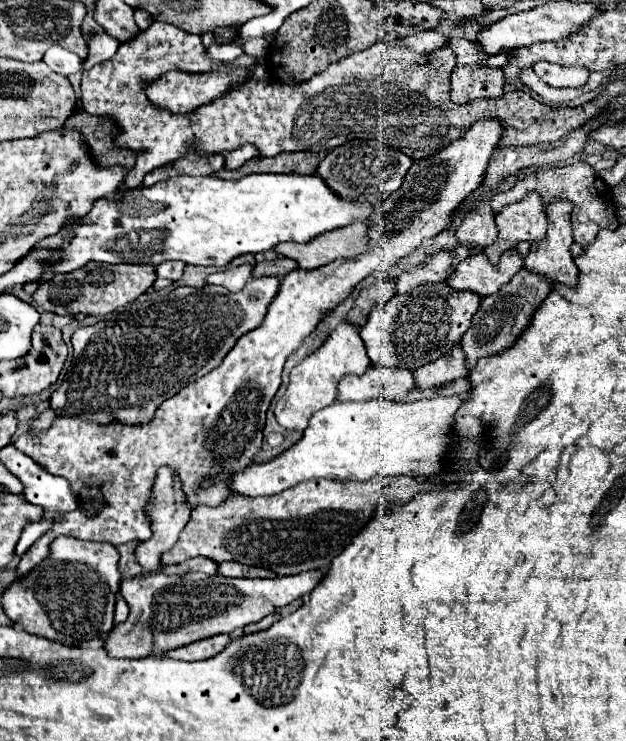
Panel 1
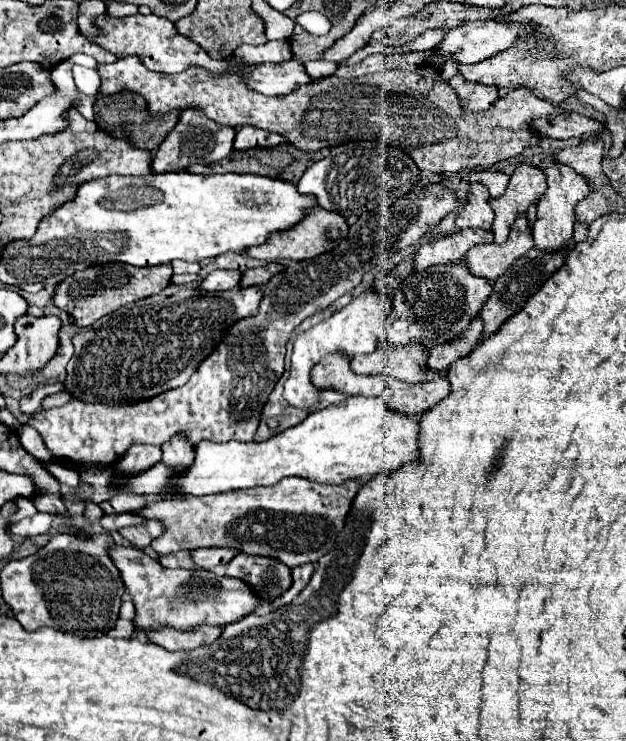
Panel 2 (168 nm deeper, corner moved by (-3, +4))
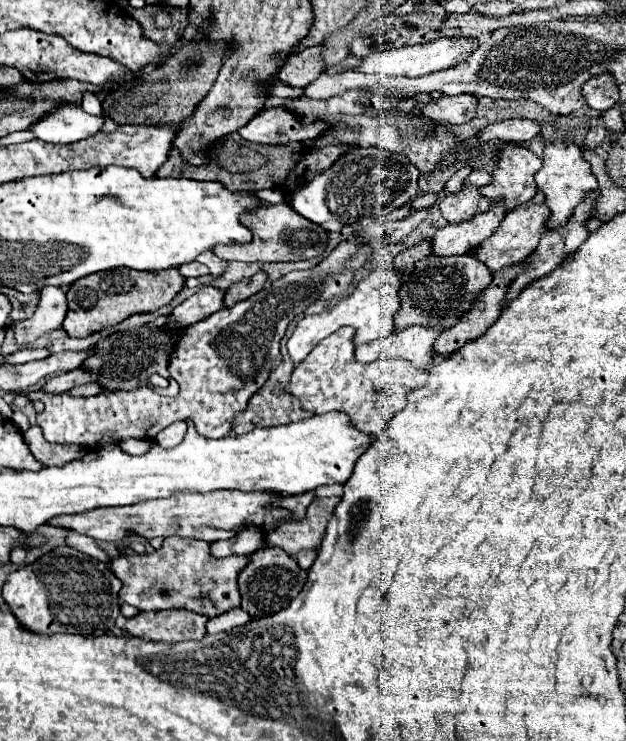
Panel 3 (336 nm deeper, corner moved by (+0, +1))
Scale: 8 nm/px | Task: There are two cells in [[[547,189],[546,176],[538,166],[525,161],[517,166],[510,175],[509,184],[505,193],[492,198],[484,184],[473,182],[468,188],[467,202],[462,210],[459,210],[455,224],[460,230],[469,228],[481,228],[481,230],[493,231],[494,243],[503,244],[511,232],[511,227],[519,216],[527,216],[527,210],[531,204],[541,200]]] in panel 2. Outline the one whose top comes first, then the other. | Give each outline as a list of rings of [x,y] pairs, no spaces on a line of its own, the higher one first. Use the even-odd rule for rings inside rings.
[[[525,161],[510,175],[505,193],[489,199],[494,212],[494,243],[503,244],[519,216],[527,216],[531,204],[541,200],[547,189],[546,176],[538,166]]]
[[[473,182],[468,188],[467,202],[459,210],[455,224],[460,230],[481,228],[492,231],[494,212],[489,205],[491,195],[484,184]]]

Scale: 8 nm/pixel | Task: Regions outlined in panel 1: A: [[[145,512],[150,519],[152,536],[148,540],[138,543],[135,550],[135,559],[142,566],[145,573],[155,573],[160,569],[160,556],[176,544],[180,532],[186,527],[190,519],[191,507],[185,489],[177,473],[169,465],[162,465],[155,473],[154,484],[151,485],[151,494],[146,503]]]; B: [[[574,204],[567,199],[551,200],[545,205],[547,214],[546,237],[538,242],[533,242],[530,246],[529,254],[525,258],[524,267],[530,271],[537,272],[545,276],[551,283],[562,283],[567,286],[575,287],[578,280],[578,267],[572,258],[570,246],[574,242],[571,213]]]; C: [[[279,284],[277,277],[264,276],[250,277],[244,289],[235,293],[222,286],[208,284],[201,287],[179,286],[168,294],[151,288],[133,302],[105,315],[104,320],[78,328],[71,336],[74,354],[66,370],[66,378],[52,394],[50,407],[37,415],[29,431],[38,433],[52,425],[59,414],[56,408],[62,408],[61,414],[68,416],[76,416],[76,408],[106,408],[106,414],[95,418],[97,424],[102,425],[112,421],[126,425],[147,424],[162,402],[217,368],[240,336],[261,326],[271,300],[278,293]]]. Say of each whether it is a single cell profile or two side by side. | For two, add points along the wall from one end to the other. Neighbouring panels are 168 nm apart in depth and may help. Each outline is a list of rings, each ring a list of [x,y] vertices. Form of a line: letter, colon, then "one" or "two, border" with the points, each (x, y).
A: one
B: one
C: one

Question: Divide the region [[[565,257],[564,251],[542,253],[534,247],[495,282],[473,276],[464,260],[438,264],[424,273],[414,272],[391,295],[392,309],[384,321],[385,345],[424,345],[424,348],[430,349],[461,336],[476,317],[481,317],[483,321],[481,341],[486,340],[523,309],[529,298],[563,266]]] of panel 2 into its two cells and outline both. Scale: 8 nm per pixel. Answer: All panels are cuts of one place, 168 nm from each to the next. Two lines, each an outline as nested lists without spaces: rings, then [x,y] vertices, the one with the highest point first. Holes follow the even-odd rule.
[[[534,247],[522,256],[521,259],[517,259],[516,263],[508,268],[508,271],[499,276],[499,279],[492,282],[491,294],[485,301],[485,304],[482,305],[478,315],[483,321],[481,341],[493,336],[499,328],[504,326],[505,321],[510,320],[511,316],[520,312],[529,301],[529,298],[536,294],[551,275],[563,266],[565,257],[566,252],[564,251],[542,253]]]
[[[464,260],[453,264],[438,264],[432,266],[431,270],[424,271],[424,273],[414,272],[410,274],[391,295],[392,309],[384,321],[385,345],[390,347],[424,345],[424,348],[430,349],[458,338],[465,332],[473,318],[478,317],[479,311],[481,311],[482,305],[487,301],[491,291],[492,282],[469,273]]]

